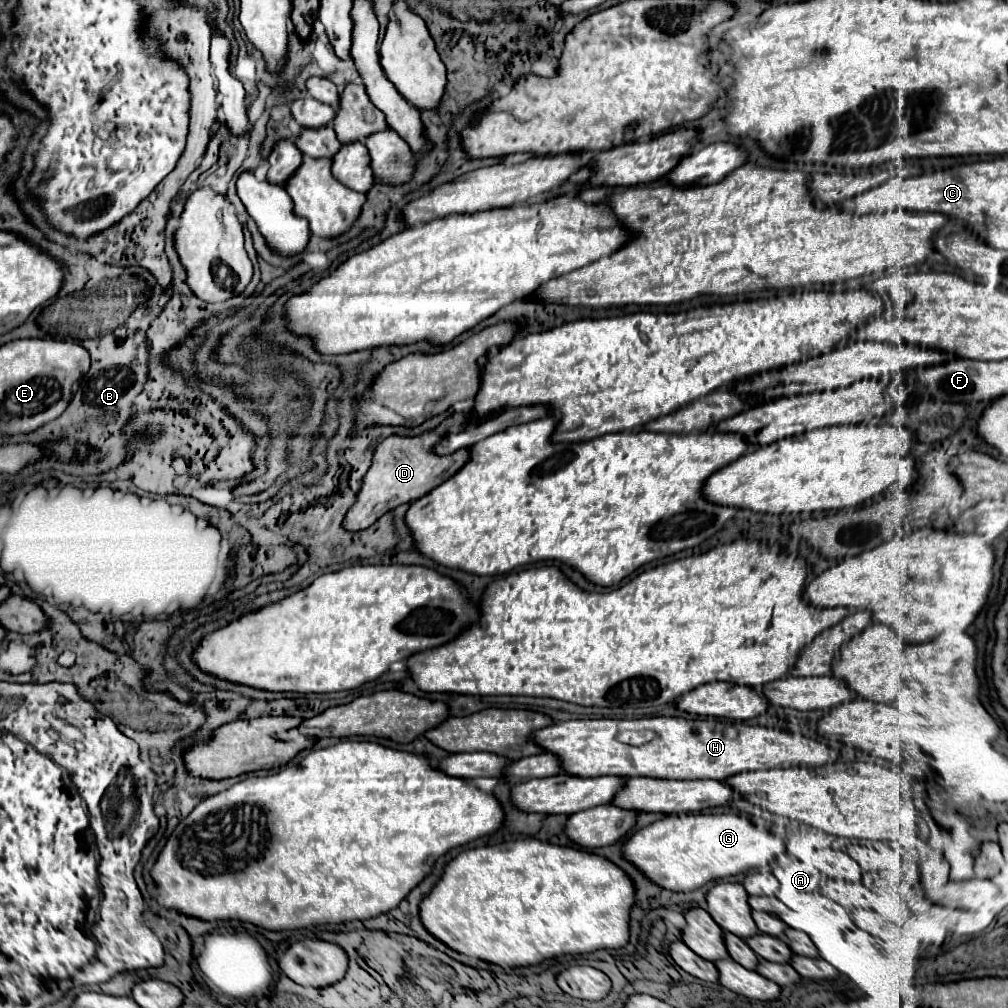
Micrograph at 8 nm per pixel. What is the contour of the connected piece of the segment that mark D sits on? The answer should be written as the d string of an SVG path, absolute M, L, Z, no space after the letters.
M456 412L446 422L442 422L434 432L426 432L416 438L390 436L384 442L380 442L374 452L372 466L362 478L362 488L356 494L356 502L350 506L350 510L342 520L342 528L348 532L364 530L372 526L386 512L394 510L396 506L408 504L412 500L418 500L420 496L428 494L432 488L442 484L446 478L450 478L454 472L458 472L458 468L462 468L462 464L468 460L468 450L462 448L450 456L436 456L432 452L432 446L440 438L444 438L444 434L452 426L466 426L466 422L468 422L468 412Z

